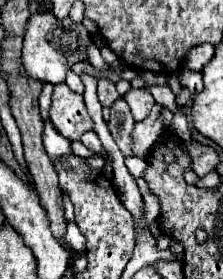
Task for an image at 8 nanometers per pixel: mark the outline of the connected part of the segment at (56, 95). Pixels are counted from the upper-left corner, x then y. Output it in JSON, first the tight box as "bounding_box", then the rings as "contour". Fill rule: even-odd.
{"bounding_box":[50,82,92,140],"contour":[[[64,82],[54,86],[52,104],[50,104],[50,122],[52,126],[70,140],[80,140],[80,136],[92,130],[92,118],[86,112],[84,98],[72,92]]]}

